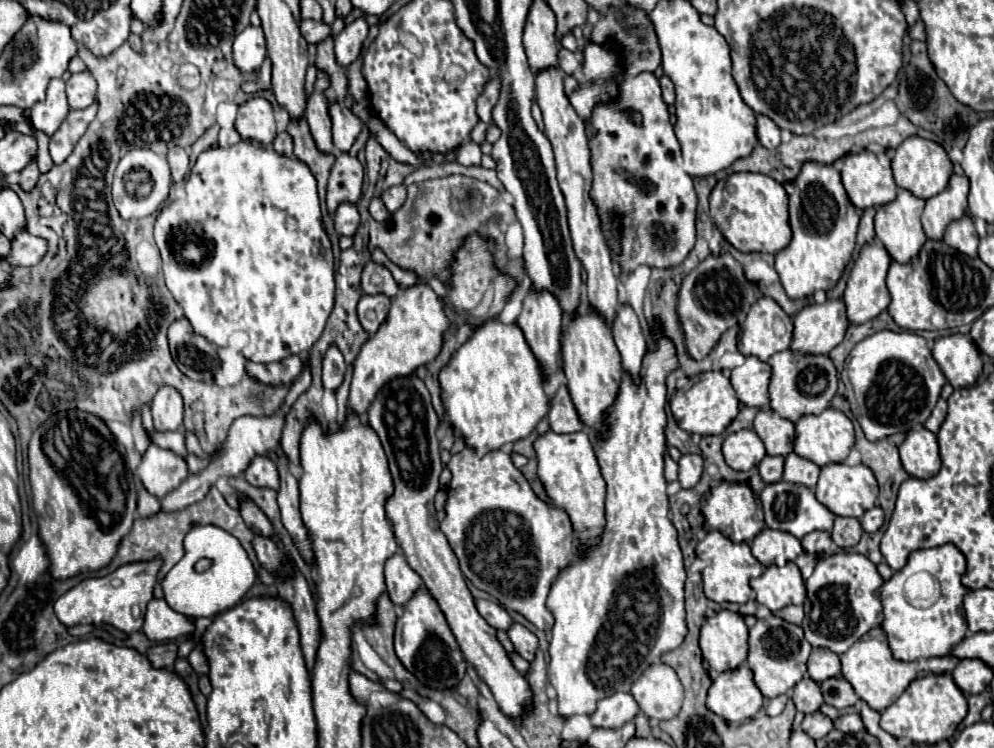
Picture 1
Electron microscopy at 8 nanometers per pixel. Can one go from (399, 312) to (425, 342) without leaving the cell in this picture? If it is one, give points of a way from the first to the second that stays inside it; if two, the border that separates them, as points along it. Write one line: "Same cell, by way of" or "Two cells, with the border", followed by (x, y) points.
Same cell, by way of (402, 326), (425, 329)

